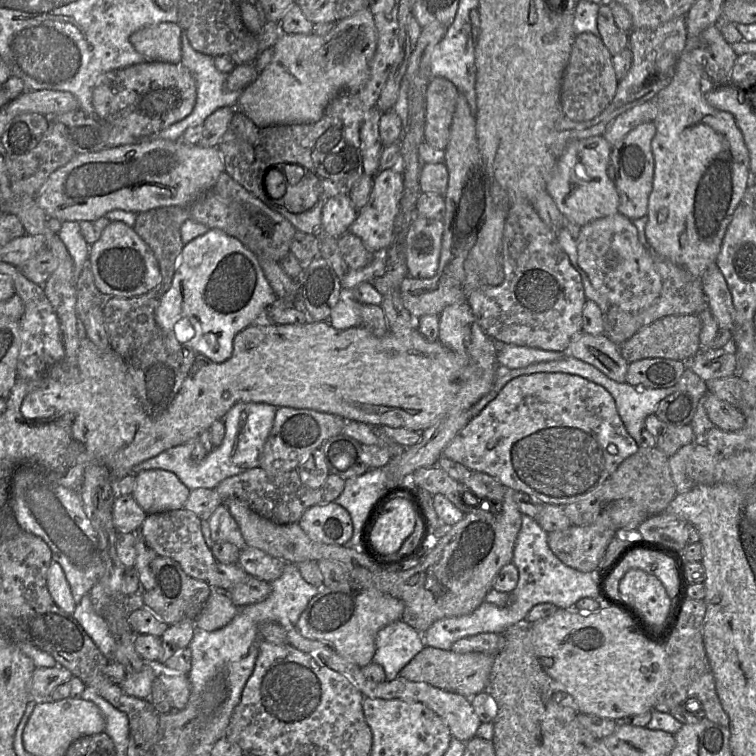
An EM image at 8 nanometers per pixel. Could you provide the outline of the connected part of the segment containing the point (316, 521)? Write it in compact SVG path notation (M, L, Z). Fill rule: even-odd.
M337 503L315 505L297 522L312 539L330 545L348 545L353 536L349 512Z

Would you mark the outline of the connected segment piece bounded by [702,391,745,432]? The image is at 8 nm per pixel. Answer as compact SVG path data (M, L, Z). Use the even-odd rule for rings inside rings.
M711 392L702 397L709 420L715 427L721 430L734 432L741 429L745 424L745 417L741 411L729 403L719 399Z

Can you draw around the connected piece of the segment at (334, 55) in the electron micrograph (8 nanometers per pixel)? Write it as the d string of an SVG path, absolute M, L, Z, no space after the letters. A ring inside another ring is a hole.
M369 7L338 21L326 35L284 33L271 62L242 90L235 109L258 127L316 123L339 92L366 83L376 46L377 29Z

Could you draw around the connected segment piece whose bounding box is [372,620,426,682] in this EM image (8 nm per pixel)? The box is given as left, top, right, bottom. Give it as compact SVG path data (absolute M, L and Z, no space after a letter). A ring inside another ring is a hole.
M398 620L377 633L375 647L372 662L383 667L386 681L390 682L426 646L423 633Z

